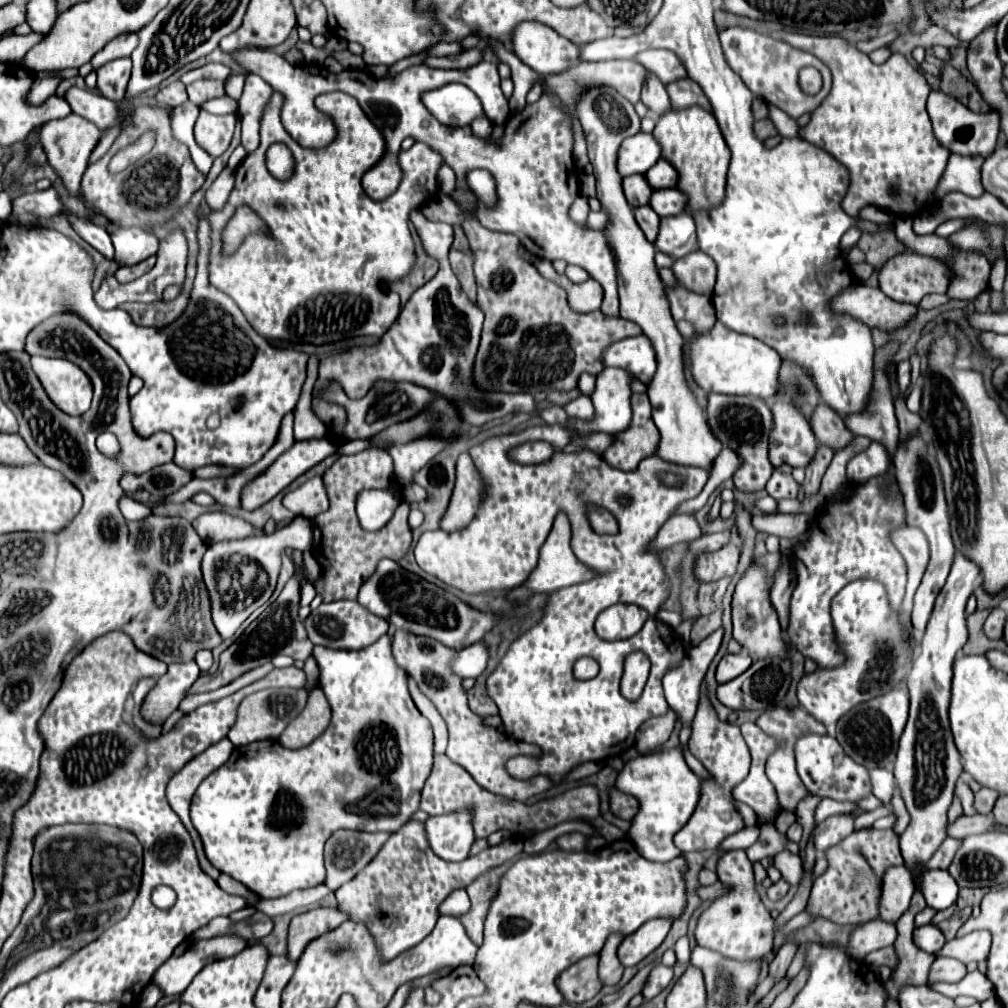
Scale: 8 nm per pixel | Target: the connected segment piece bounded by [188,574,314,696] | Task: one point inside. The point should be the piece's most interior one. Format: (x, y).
(278, 630)

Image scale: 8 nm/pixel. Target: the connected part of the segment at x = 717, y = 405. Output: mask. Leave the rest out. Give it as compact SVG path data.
M708 394L706 416L716 438L720 438L720 442L728 442L728 446L736 446L736 450L744 454L744 466L740 466L732 477L734 486L742 492L756 492L764 488L768 474L772 474L772 466L768 462L768 430L772 428L772 412L766 402L760 402L760 398Z

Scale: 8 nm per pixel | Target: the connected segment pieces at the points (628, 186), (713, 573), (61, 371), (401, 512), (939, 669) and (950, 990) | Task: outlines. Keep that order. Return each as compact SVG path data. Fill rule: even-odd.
M632 174L632 176L626 176L624 178L624 194L626 194L630 206L638 208L638 206L648 204L652 192L654 190L648 184L648 180L646 180L644 174Z
M732 526L732 534L730 534L730 542L718 550L718 552L710 552L710 554L702 554L696 562L696 576L700 580L712 582L712 580L720 580L720 578L730 578L736 572L738 560L740 560L740 550L742 550L742 538L738 534L738 528Z
M32 356L32 368L36 370L50 400L70 416L82 416L92 402L90 378L72 362Z
M366 448L354 456L340 456L326 472L324 472L324 486L330 498L330 508L316 518L314 524L314 544L312 554L322 566L322 580L316 580L316 590L324 596L324 602L334 600L356 600L360 584L372 574L376 562L380 558L400 560L412 542L412 530L408 526L408 512L410 506L398 506L392 520L376 532L360 530L356 518L356 497L364 489L394 489L398 487L394 482L394 468L392 458L388 452L380 448Z
M956 552L946 586L936 598L936 608L922 638L920 654L914 660L914 668L908 676L910 718L900 738L898 758L894 764L894 778L910 812L910 824L900 836L900 850L910 870L924 866L946 838L944 834L944 822L948 822L946 810L952 802L954 784L962 772L960 754L954 746L948 722L950 682L954 658L968 640L964 608L980 576L982 576L980 568L964 554Z
M962 978L962 982L956 982L956 984L936 984L932 988L936 988L938 992L942 992L942 994L946 994L950 998L956 998L956 996L964 994L964 996L976 998L978 1002L984 1002L984 1000L988 1000L994 994L992 982L988 978Z

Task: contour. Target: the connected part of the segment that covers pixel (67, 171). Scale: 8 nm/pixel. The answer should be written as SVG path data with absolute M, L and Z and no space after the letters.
M70 114L68 118L62 118L62 120L46 122L42 128L42 146L46 150L48 162L58 172L58 176L64 180L66 188L72 194L76 194L76 190L80 186L82 174L88 168L88 158L90 158L92 150L96 148L98 140L100 140L100 132L96 130L96 126L92 126L92 122L88 122L86 118L80 118L76 114Z

